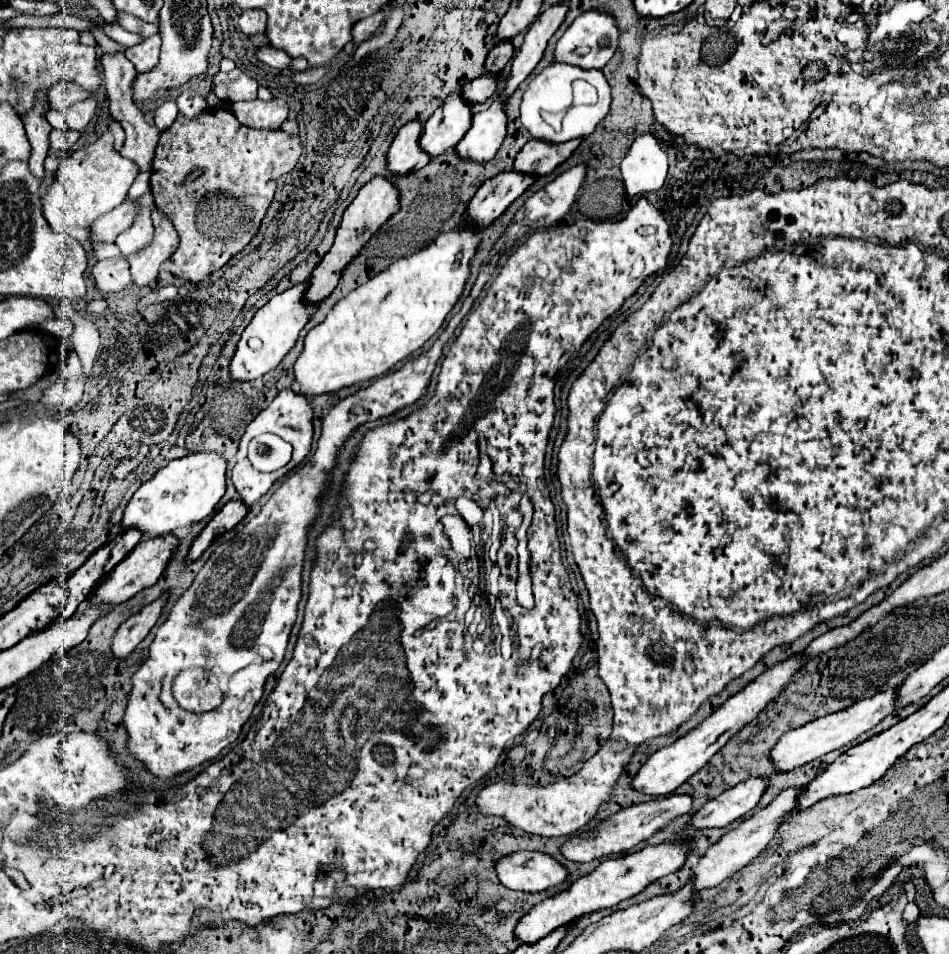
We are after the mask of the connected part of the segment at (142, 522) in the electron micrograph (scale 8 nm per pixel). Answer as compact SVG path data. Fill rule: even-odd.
M216 451L190 453L186 457L170 461L134 493L132 501L126 507L122 527L124 529L136 527L144 533L144 537L152 539L158 535L174 533L184 525L202 521L214 511L216 503L226 491L226 485L224 485L226 467L228 467L226 459Z

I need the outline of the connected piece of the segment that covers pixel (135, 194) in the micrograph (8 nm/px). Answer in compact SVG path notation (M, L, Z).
M150 172L140 173L128 191L126 199L134 200L144 193L150 192Z

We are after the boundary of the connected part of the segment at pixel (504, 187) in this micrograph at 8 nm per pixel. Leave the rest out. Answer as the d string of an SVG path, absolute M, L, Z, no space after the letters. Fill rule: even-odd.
M502 171L496 177L484 181L476 195L470 201L470 207L464 219L470 217L472 223L478 227L490 225L496 217L500 217L508 205L518 199L532 183L536 181L534 175L526 175L520 171Z

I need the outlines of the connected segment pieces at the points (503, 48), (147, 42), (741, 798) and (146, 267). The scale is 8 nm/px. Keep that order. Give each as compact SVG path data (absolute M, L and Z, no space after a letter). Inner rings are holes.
M510 39L496 43L494 49L488 53L488 59L486 59L488 71L490 73L500 73L508 65L508 61L512 59L512 55L514 55L514 45L512 45Z
M160 35L142 39L138 45L126 49L126 57L134 63L138 73L146 73L156 67L160 55Z
M762 779L742 781L740 785L720 793L720 797L714 797L702 809L698 809L692 815L688 827L694 827L698 831L712 827L726 827L728 823L752 811L760 801L764 789L766 789L766 781Z
M154 211L152 223L154 223L152 243L148 247L140 249L138 253L132 253L126 257L126 261L130 263L132 279L136 285L154 283L160 265L176 251L176 245L180 243L172 221L168 217L164 217L164 213Z

